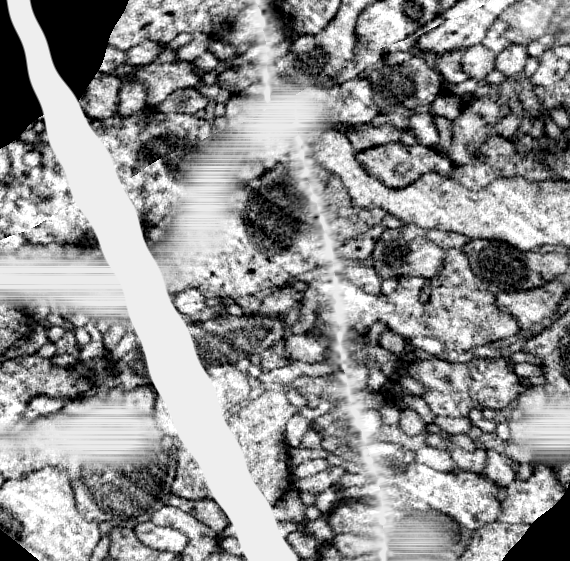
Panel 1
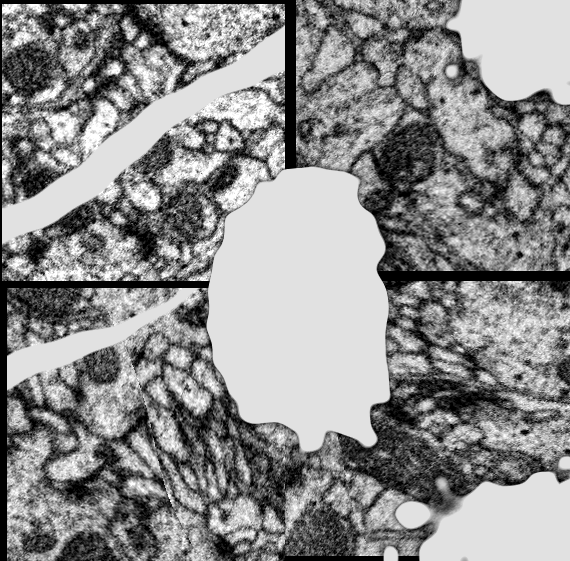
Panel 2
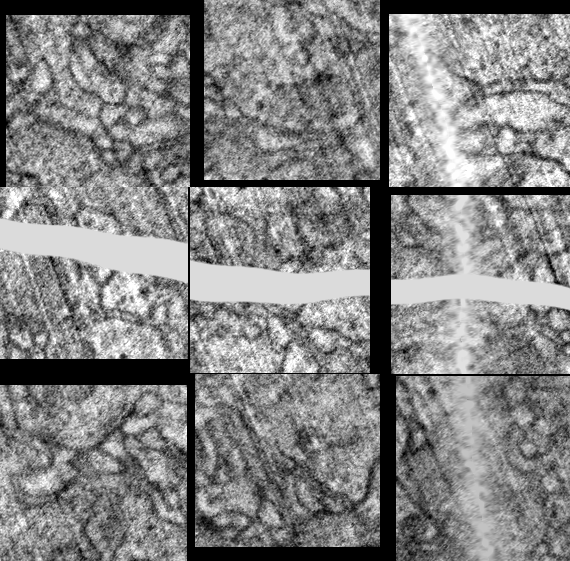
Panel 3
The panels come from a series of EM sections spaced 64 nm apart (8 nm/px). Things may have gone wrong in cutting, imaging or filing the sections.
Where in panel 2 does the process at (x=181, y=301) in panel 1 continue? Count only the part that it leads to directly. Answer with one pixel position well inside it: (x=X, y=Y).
(x=462, y=435)

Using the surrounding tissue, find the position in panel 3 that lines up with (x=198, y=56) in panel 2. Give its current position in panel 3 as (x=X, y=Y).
(x=484, y=79)

